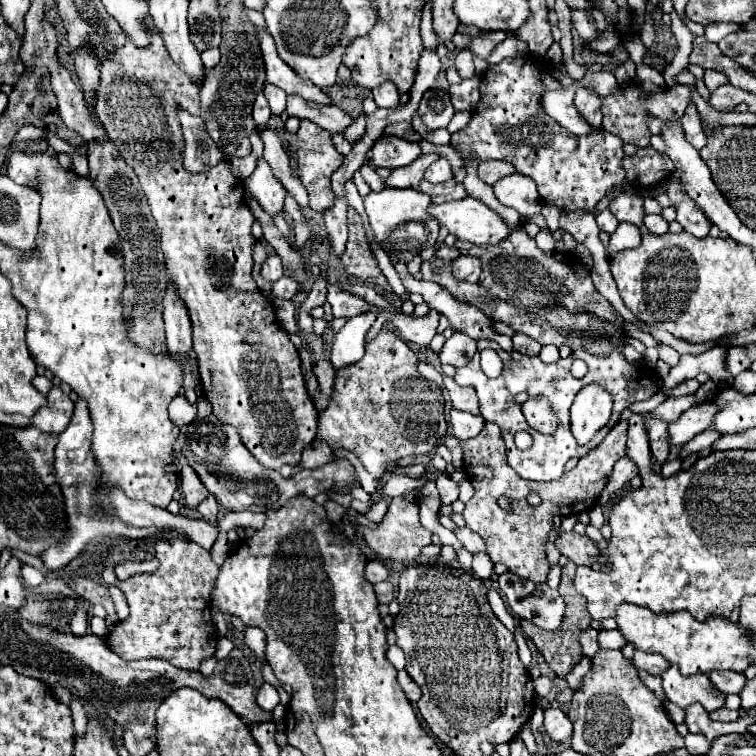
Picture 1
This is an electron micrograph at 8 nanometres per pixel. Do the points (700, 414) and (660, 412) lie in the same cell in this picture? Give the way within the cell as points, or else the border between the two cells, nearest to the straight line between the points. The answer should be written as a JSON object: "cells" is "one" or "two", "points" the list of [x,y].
{"cells":"two","points":[[668,424],[674,423],[687,409],[691,409],[696,404]]}

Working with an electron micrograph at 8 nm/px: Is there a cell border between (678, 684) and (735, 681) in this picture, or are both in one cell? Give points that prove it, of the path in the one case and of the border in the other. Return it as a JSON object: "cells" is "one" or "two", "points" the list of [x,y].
{"cells":"two","points":[[708,674],[709,679],[711,680],[711,683],[713,683],[713,685],[716,687],[716,690],[719,690],[721,691],[721,693],[726,694]]}

